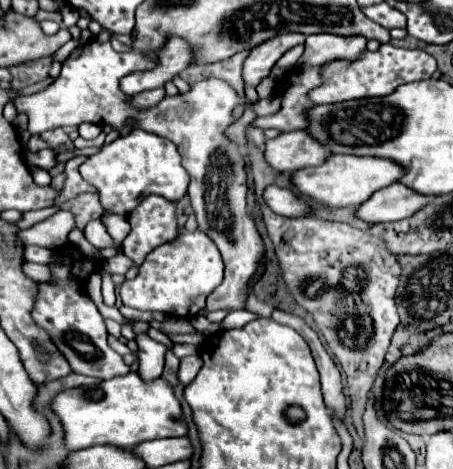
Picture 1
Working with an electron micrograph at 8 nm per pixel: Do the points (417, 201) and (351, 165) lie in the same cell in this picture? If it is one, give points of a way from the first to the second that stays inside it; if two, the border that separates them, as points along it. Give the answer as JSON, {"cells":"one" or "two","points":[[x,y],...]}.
{"cells":"two","points":[[358,207],[364,204],[364,202],[367,202],[378,190],[399,183]]}

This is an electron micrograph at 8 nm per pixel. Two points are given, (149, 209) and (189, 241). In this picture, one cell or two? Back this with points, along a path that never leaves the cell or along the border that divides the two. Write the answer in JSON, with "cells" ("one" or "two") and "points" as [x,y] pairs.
{"cells":"two","points":[[126,279],[136,278],[139,267],[144,263],[146,256],[152,250],[162,246],[162,244],[172,242],[174,238],[177,238],[178,234]]}

